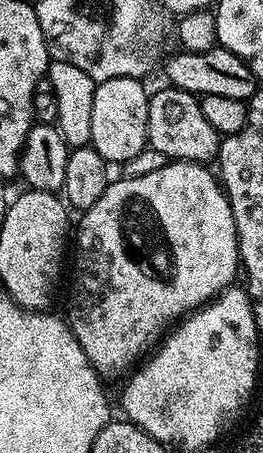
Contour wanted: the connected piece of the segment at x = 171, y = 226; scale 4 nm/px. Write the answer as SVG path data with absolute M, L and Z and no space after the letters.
M167 161L160 169L152 169L152 173L144 173L140 177L107 182L104 197L96 201L81 216L82 224L78 227L78 252L74 255L74 288L70 291L70 315L68 322L76 341L80 341L80 349L84 349L84 357L94 366L99 376L125 376L139 361L147 358L155 350L156 344L171 330L172 325L186 318L191 311L206 306L217 299L221 291L226 290L240 275L238 257L238 234L236 221L232 217L230 202L220 182L219 176L209 166L185 161Z

